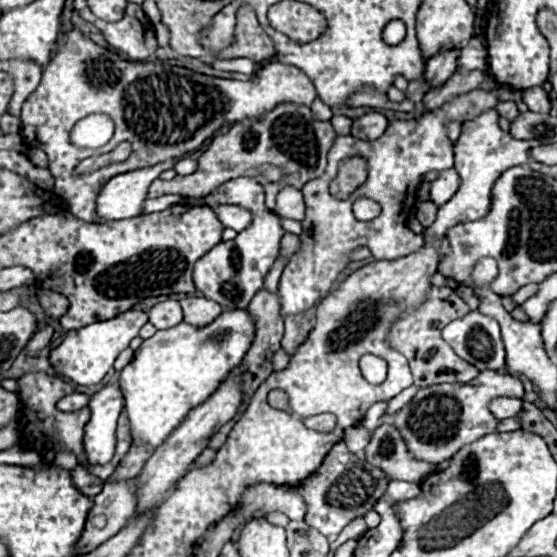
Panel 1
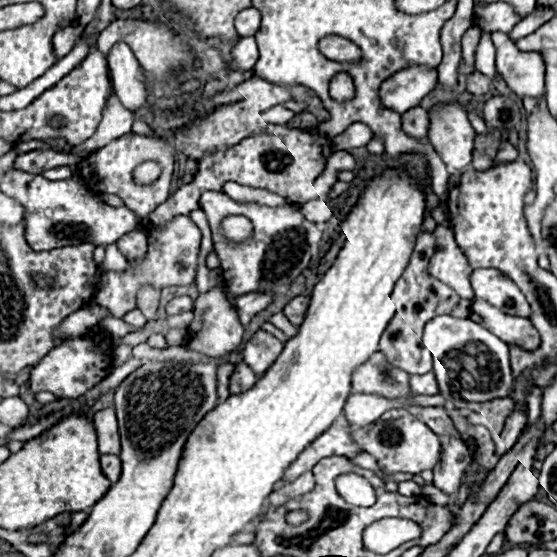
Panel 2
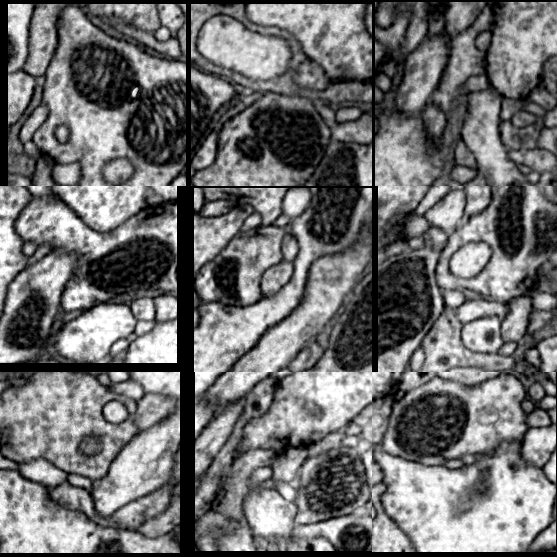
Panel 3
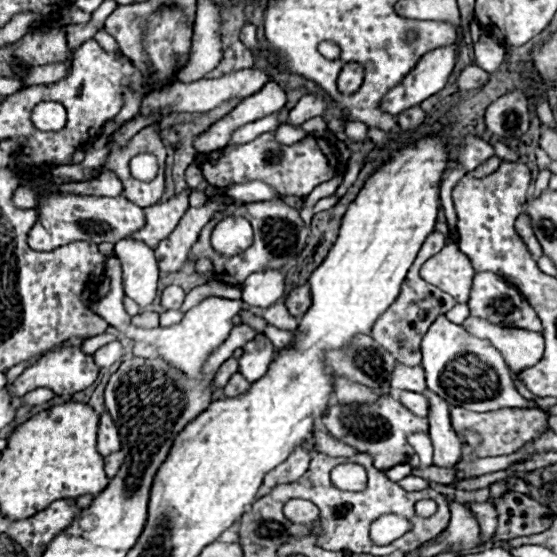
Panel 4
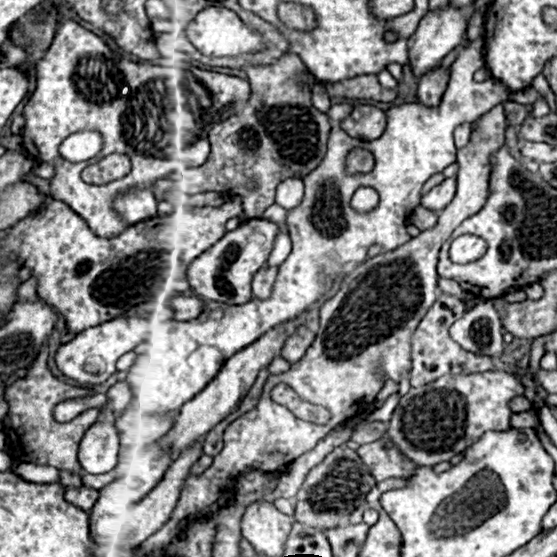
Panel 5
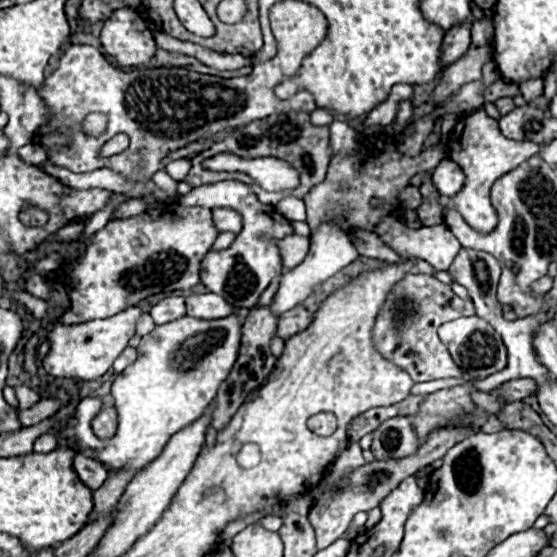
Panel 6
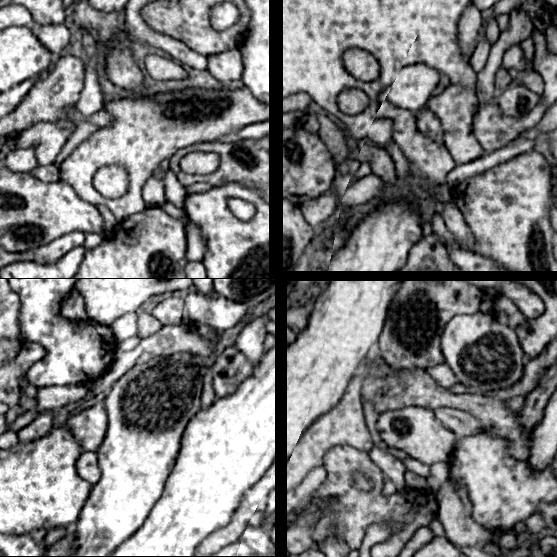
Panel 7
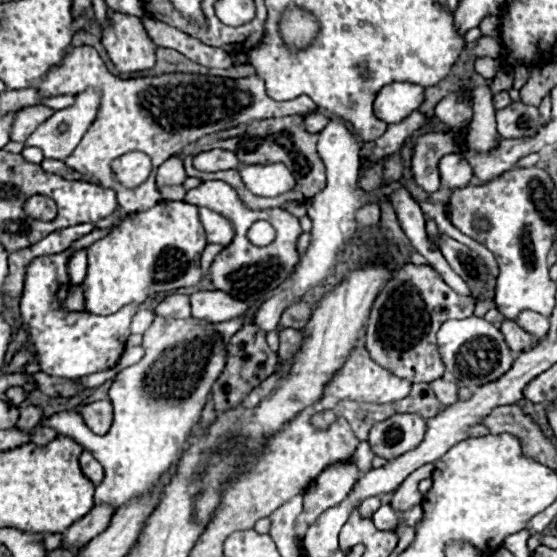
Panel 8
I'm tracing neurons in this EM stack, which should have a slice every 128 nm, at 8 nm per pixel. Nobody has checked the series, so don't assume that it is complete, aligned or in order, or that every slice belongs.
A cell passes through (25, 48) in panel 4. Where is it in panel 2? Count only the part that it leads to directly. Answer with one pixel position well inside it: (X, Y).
(64, 42)

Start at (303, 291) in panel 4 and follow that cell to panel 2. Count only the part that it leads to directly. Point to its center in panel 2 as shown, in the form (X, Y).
(296, 310)

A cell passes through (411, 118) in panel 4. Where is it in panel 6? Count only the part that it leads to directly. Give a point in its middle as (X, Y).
(431, 212)

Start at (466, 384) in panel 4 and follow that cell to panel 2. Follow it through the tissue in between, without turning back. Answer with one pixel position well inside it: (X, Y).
(474, 378)

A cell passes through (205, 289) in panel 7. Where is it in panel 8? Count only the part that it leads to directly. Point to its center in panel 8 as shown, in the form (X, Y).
(211, 251)

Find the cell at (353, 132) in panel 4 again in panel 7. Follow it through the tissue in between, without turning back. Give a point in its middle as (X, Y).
(380, 131)

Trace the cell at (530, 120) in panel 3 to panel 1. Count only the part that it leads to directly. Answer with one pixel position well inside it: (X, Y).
(508, 110)

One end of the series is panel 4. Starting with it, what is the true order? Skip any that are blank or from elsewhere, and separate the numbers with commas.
4, 2, 7, 8, 6, 1, 5, 3

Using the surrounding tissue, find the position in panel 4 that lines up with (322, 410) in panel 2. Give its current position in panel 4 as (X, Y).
(317, 405)

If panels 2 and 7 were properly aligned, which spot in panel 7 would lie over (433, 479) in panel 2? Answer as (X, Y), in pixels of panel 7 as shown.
(438, 468)

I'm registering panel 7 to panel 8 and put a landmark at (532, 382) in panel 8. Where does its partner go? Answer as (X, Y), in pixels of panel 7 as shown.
(542, 376)

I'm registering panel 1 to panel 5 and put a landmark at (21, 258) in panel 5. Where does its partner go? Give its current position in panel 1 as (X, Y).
(21, 253)

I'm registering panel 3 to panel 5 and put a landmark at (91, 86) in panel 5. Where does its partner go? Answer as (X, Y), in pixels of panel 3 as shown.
(99, 85)

